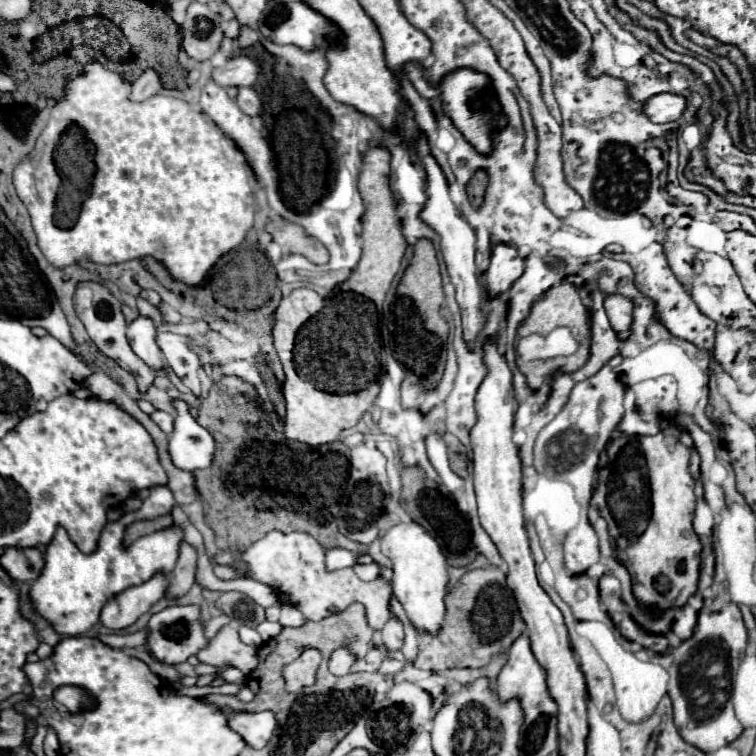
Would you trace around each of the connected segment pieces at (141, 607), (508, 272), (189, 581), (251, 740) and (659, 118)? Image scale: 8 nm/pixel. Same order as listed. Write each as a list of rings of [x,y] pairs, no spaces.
[[[156,574],[148,582],[120,592],[102,608],[102,626],[110,630],[124,630],[132,626],[142,614],[146,614],[158,600],[164,598],[166,584],[168,576]]]
[[[506,244],[494,248],[490,258],[490,268],[486,270],[486,288],[490,298],[498,298],[522,276],[524,260],[518,256],[518,250]]]
[[[182,542],[178,566],[170,574],[168,596],[182,598],[192,588],[192,584],[194,584],[194,572],[196,572],[196,550],[190,544]]]
[[[234,710],[226,714],[226,720],[228,720],[228,726],[234,732],[238,732],[248,746],[254,746],[254,748],[264,748],[276,728],[276,718],[268,710],[264,712]]]
[[[654,94],[644,102],[644,114],[652,122],[672,122],[682,116],[686,100],[678,94]]]

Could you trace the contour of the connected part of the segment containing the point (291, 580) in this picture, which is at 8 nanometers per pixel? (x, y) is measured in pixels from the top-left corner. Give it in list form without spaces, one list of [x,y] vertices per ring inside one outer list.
[[[270,532],[262,540],[254,542],[244,554],[244,562],[248,564],[252,578],[272,586],[280,594],[288,594],[288,600],[308,618],[320,620],[326,618],[330,612],[328,608],[334,606],[340,612],[354,602],[364,604],[368,614],[368,624],[374,630],[382,630],[384,624],[390,620],[390,596],[392,586],[382,576],[372,582],[364,582],[356,576],[352,568],[342,568],[336,572],[326,572],[324,568],[324,550],[322,546],[304,532]]]

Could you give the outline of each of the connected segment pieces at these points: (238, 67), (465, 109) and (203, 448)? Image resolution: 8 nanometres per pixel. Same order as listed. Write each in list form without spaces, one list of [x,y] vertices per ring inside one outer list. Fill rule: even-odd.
[[[248,56],[230,58],[224,66],[212,70],[212,80],[216,80],[216,84],[220,84],[222,88],[252,86],[256,76],[258,76],[258,66]]]
[[[404,64],[402,76],[408,78],[424,98],[438,98],[440,104],[442,104],[442,110],[450,116],[454,126],[464,134],[464,138],[478,152],[482,152],[482,154],[490,152],[490,144],[492,144],[490,142],[490,132],[496,130],[496,128],[502,128],[506,124],[506,118],[500,116],[500,106],[494,98],[492,84],[490,84],[490,78],[486,74],[462,68],[462,70],[456,70],[456,72],[448,74],[446,78],[442,78],[442,82],[438,86],[432,86],[428,80],[422,78],[422,66],[418,68],[416,64]]]
[[[174,398],[174,432],[168,438],[168,454],[176,468],[180,470],[200,470],[208,468],[214,458],[214,438],[212,434],[198,424],[196,408],[186,400]]]

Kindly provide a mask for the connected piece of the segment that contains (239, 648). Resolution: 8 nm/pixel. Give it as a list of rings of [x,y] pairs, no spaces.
[[[222,626],[218,630],[218,634],[208,640],[206,648],[202,648],[198,654],[198,660],[204,664],[212,664],[214,668],[232,664],[236,668],[240,668],[246,676],[256,668],[258,658],[256,658],[256,648],[246,646],[240,636],[238,630],[232,626]]]

